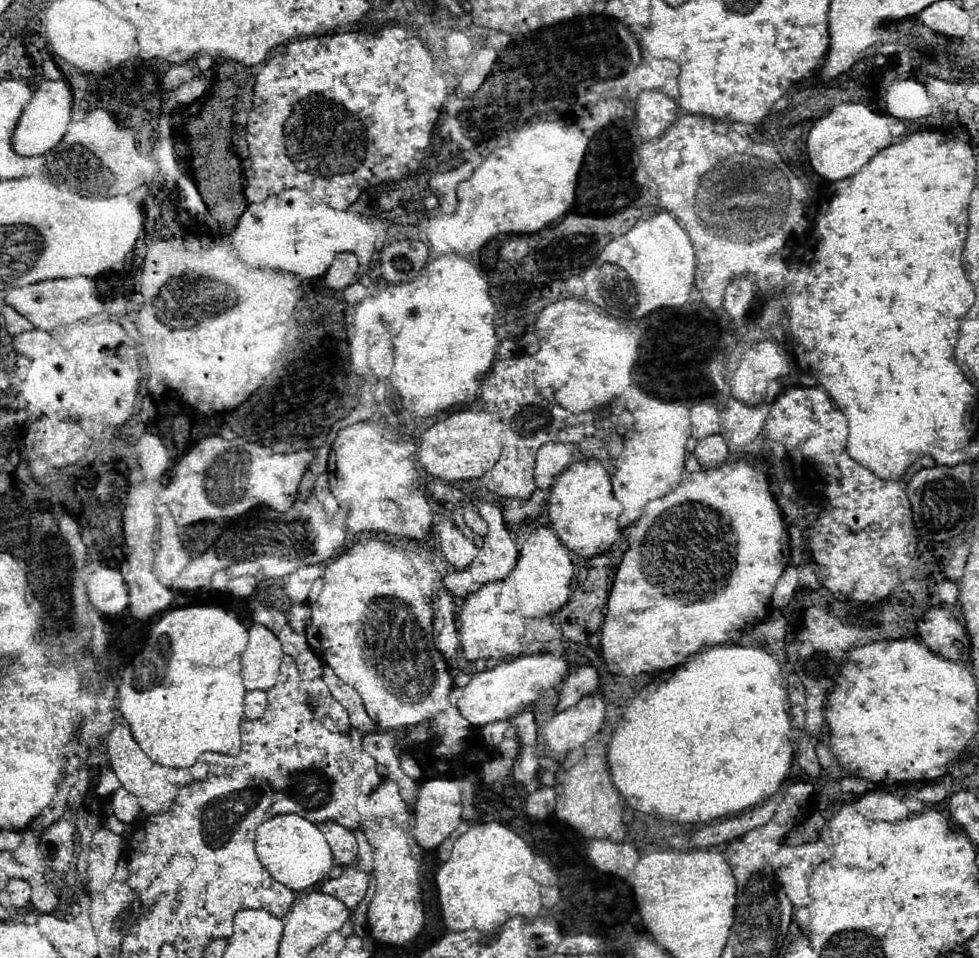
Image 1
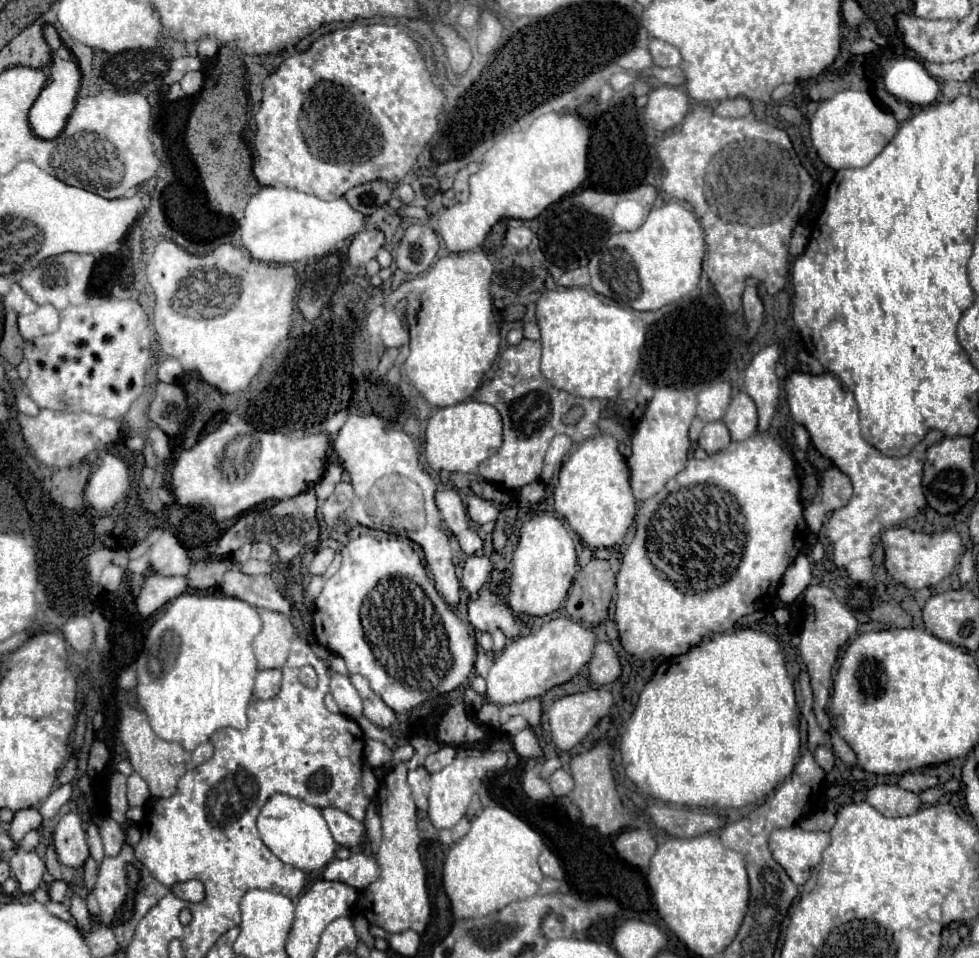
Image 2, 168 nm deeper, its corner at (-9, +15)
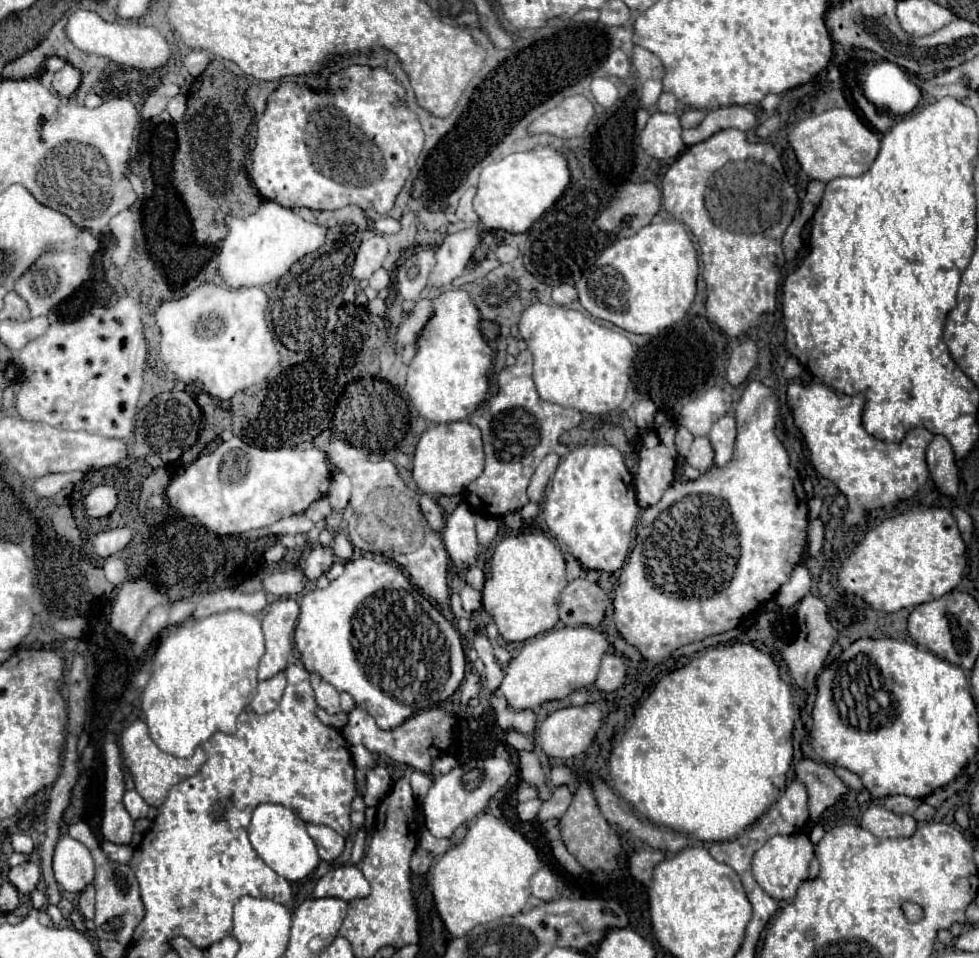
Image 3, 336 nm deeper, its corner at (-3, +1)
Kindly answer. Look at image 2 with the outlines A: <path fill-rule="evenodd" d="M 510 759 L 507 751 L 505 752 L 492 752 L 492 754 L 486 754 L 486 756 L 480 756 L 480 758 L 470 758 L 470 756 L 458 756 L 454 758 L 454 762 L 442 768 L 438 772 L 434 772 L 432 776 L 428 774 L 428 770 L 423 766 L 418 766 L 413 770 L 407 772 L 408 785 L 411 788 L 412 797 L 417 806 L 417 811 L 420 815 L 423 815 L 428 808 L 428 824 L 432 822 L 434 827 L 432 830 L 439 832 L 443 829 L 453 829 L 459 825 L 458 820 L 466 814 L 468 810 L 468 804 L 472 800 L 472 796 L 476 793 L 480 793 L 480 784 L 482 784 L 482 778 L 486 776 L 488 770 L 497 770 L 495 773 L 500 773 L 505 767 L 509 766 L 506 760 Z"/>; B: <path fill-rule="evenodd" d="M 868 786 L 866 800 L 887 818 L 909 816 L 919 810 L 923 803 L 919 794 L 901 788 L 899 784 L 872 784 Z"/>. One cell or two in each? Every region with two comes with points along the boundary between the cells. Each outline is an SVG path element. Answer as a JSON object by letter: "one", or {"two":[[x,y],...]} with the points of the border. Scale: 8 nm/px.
{"A":{"two":[[430,776],[427,796],[428,807]]},"B":"one"}

